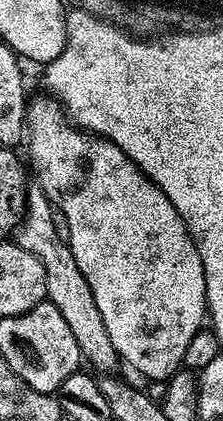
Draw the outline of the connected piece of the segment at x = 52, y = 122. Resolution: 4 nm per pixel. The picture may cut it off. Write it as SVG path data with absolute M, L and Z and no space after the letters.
M45 96L38 97L35 101L33 98L26 107L26 132L24 137L28 145L30 141L31 166L29 165L29 168L32 170L33 180L42 188L46 198L56 206L57 212L61 216L62 213L66 216L64 229L68 234L70 250L76 259L76 267L80 267L80 271L84 271L84 279L88 279L88 283L92 287L96 307L100 307L100 319L104 319L108 339L112 339L112 347L116 347L119 358L125 364L127 361L136 372L143 373L143 378L152 381L166 381L173 373L179 372L188 342L191 341L192 335L196 335L198 330L203 328L206 321L204 263L200 263L200 251L196 251L196 243L186 229L186 225L180 219L176 207L172 207L172 203L168 203L168 195L164 195L164 191L160 191L160 187L156 187L156 183L152 183L152 179L148 179L142 174L140 167L136 167L136 163L132 163L132 159L128 159L128 155L124 155L120 146L112 143L107 137L78 128L77 125L68 120L65 109L54 100L53 96Z

